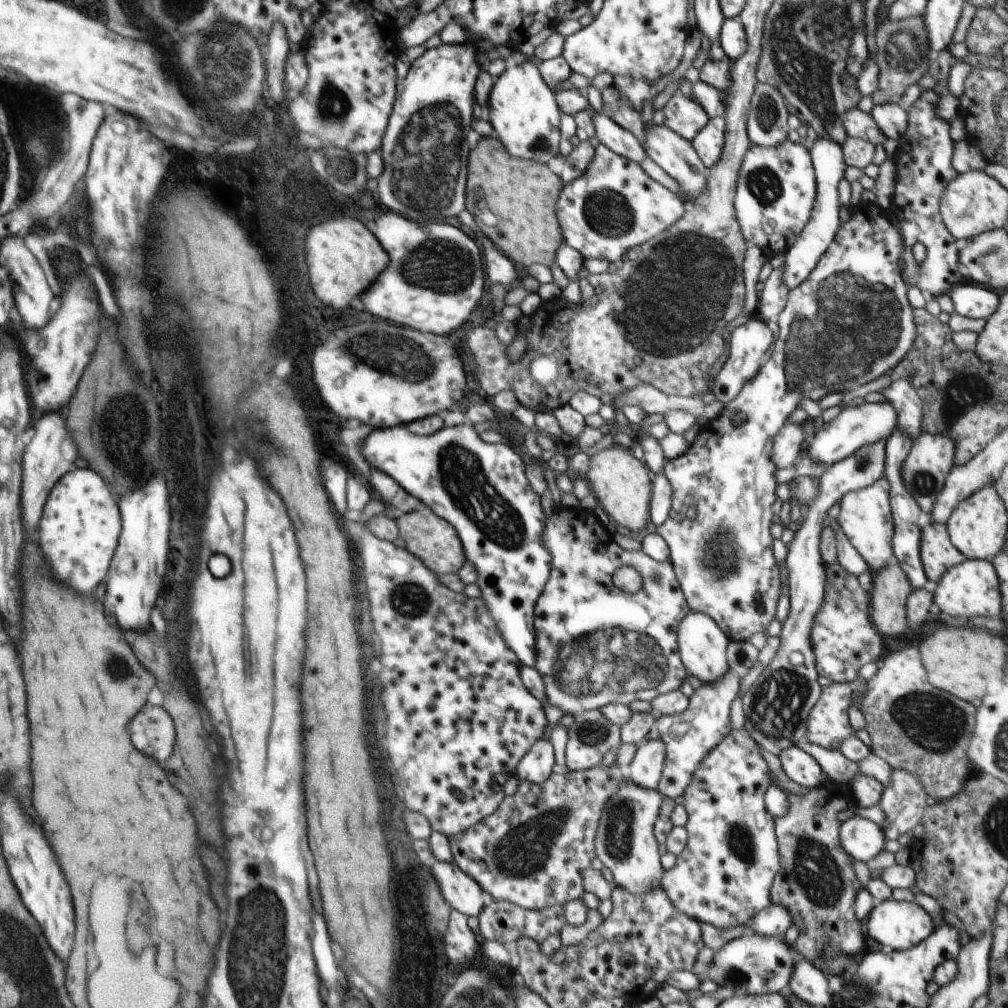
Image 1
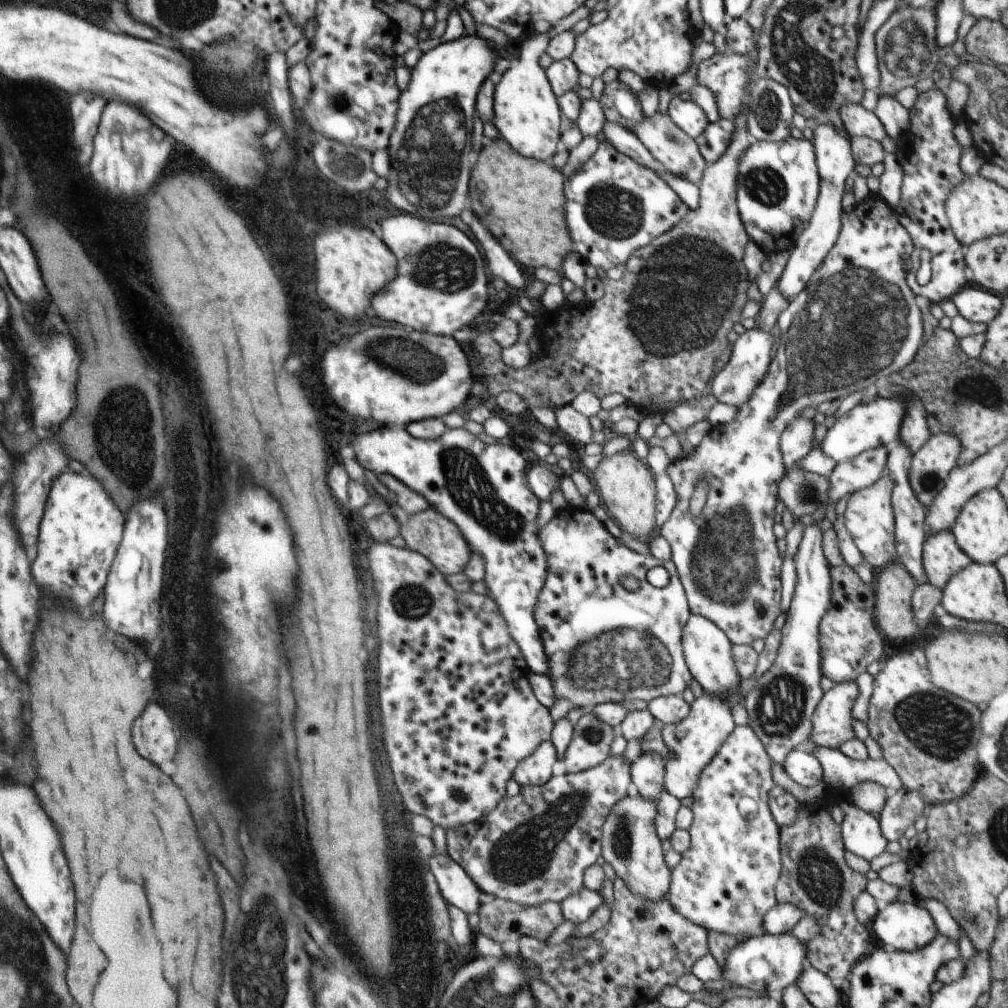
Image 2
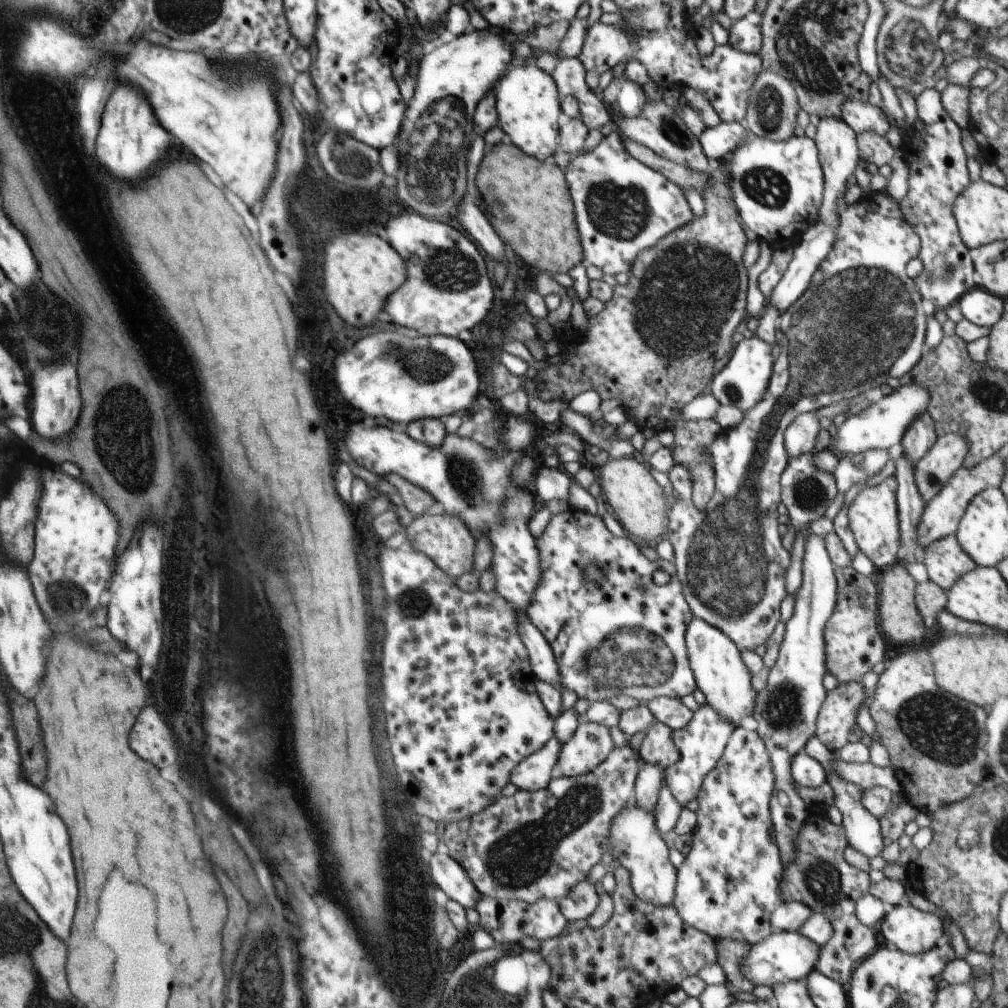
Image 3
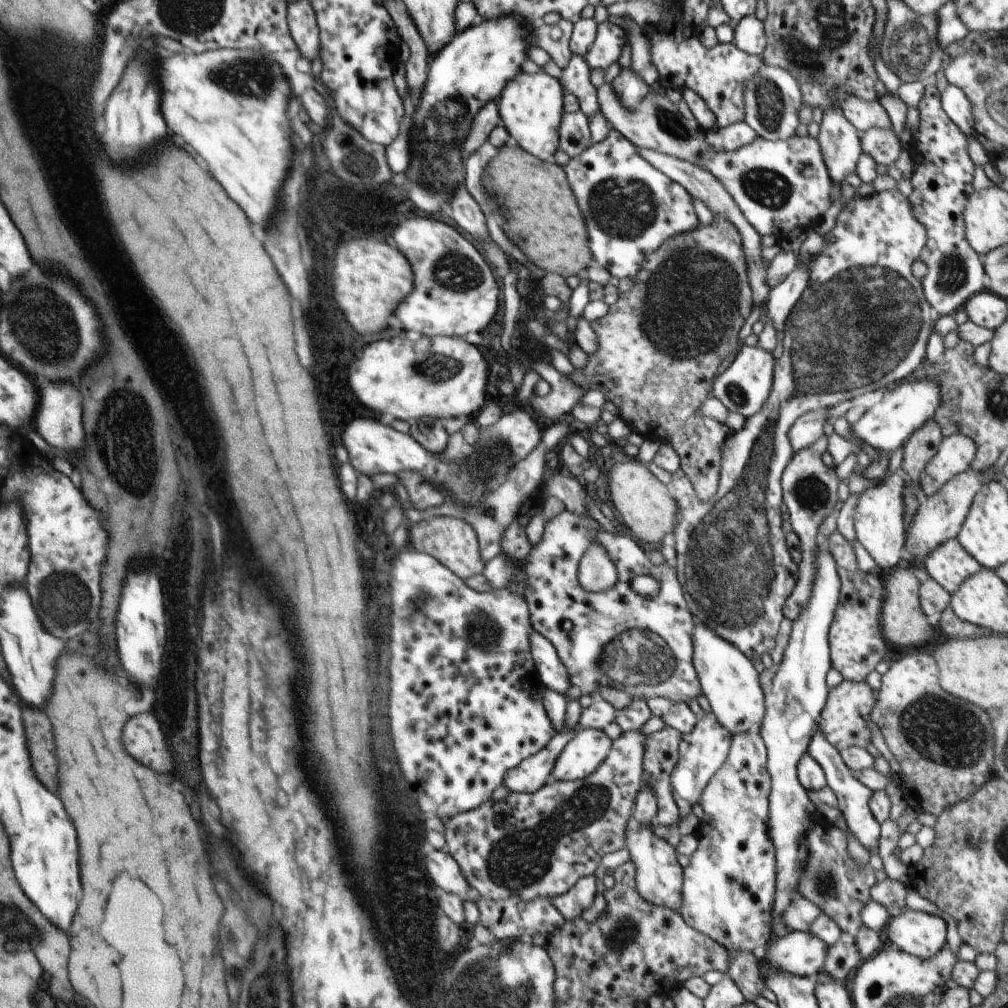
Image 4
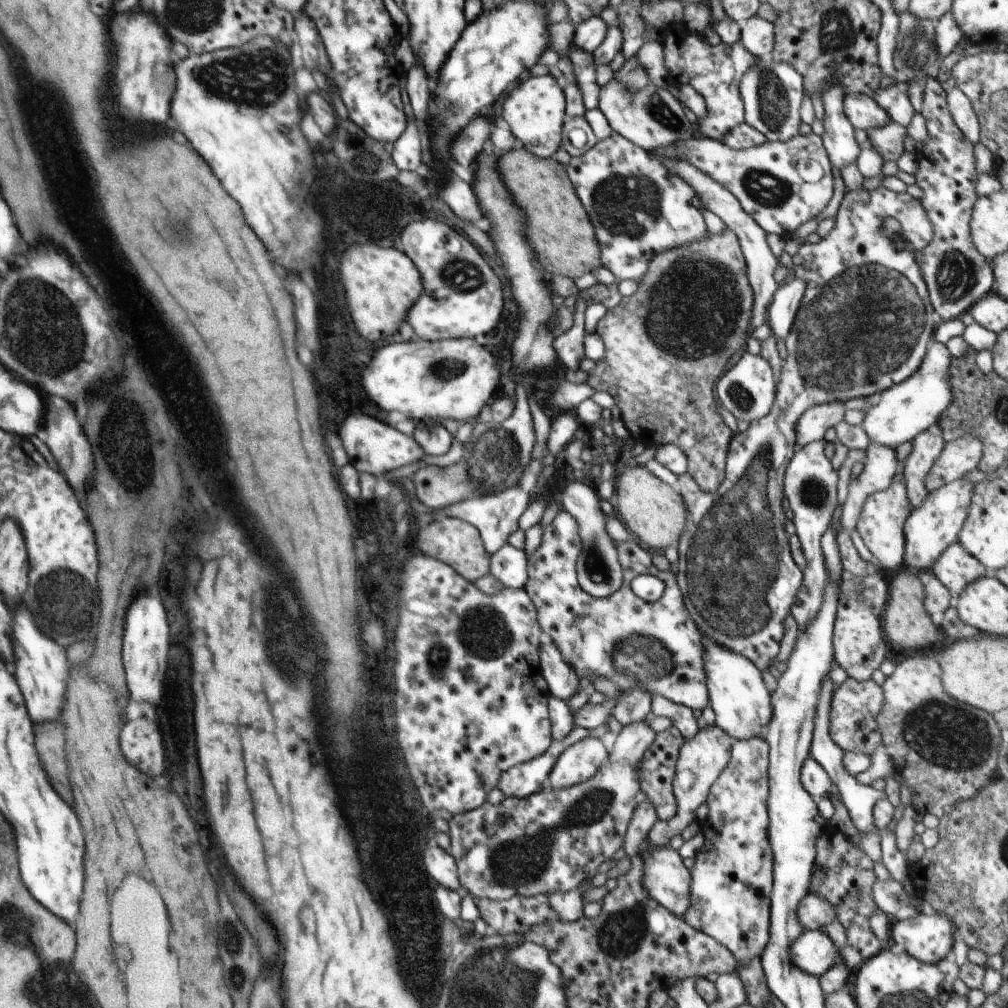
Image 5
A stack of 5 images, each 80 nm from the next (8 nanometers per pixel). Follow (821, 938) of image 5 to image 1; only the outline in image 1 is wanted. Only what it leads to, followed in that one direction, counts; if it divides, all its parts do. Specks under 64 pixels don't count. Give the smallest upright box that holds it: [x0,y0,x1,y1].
[707,933,795,995]

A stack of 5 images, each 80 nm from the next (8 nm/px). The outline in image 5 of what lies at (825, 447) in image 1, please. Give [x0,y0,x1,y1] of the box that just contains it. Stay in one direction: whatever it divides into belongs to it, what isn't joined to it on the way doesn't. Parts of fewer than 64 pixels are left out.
[861,337,953,449]

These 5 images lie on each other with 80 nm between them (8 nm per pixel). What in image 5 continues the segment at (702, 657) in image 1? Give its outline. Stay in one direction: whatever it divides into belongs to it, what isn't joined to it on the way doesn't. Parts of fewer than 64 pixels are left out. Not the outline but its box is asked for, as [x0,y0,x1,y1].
[703,635,773,741]

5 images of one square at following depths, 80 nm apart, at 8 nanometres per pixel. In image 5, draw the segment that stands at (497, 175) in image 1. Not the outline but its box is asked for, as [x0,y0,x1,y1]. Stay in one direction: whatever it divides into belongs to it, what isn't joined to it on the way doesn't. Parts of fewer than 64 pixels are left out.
[498,147,602,279]

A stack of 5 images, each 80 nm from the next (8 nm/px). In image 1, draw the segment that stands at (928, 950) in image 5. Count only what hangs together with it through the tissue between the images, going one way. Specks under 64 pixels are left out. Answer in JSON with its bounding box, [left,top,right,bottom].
[867,898,935,951]

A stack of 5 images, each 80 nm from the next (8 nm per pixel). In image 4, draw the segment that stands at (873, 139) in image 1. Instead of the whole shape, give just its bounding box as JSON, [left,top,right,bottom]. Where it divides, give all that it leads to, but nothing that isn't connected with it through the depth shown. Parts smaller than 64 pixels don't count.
[841,96,892,132]

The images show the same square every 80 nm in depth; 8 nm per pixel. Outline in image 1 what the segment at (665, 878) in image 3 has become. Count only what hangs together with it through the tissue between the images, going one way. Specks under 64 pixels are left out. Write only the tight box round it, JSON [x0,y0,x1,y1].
[595,780,664,895]

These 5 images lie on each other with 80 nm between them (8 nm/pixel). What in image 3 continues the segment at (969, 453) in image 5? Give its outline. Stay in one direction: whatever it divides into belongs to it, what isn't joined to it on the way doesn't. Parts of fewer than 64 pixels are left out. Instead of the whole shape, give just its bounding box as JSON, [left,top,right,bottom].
[914,432,968,502]

